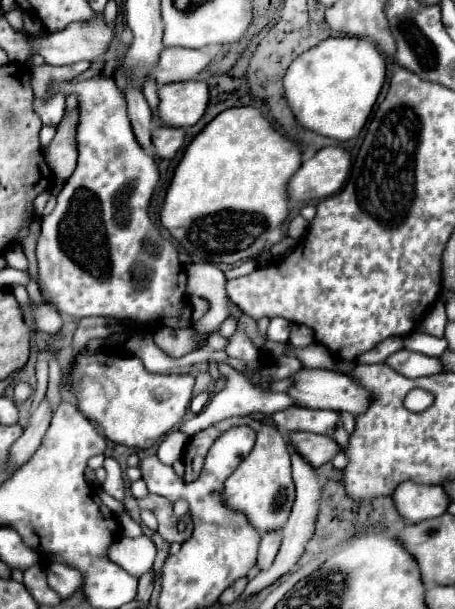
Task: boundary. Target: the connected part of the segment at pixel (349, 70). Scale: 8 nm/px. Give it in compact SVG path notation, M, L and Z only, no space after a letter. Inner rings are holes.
M355 37L325 39L299 55L283 77L287 105L301 127L331 137L349 141L357 137L369 119L377 95L385 81L385 57L371 41ZM345 39L345 41L337 41Z

